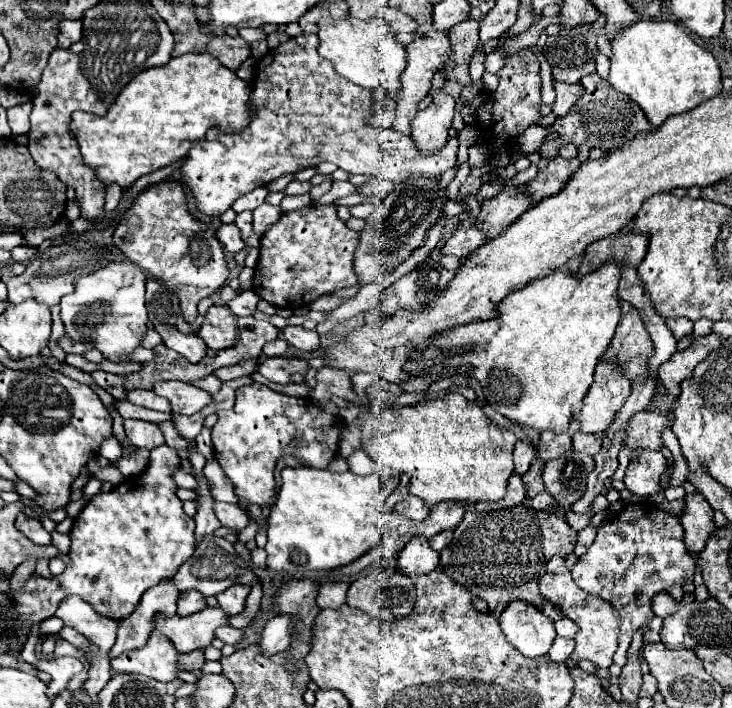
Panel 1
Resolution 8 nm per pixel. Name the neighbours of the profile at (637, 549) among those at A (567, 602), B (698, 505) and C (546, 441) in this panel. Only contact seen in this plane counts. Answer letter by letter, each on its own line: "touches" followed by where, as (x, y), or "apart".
A: touches (605, 600)
B: touches (683, 539)
C: apart

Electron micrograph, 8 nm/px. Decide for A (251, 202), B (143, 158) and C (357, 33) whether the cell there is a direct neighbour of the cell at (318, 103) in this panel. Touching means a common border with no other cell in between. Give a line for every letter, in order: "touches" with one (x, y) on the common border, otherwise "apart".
A: touches (247, 192)
B: touches (236, 132)
C: touches (335, 70)

